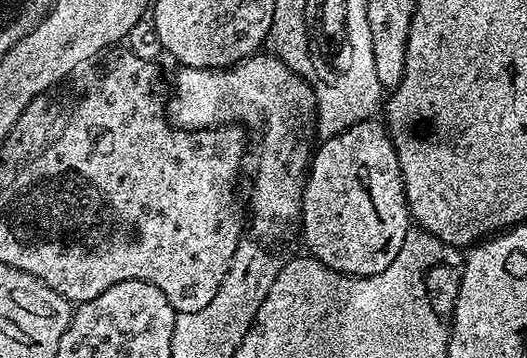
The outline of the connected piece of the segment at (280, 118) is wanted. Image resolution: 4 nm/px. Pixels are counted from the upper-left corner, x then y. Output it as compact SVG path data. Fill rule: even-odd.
M269 52L255 53L224 70L181 68L176 72L177 83L173 86L173 100L168 103L167 114L180 129L216 128L226 121L225 114L233 118L258 114L265 125L253 154L253 195L247 198L251 230L253 226L256 237L269 238L288 222L296 223L301 216L301 194L315 149L314 143L309 143L309 137L315 134L317 104L312 86Z

